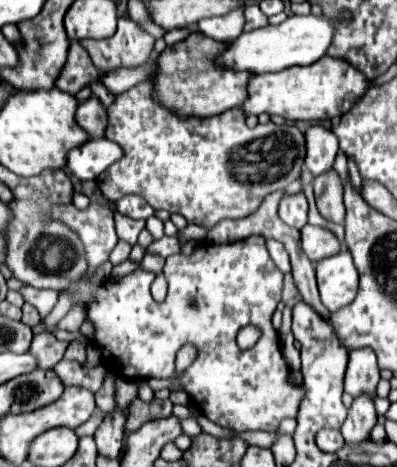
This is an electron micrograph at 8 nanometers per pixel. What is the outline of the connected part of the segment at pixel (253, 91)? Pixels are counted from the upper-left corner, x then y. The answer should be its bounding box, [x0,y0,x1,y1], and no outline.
[242,56,372,120]

